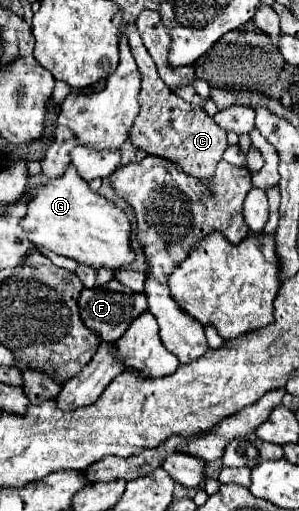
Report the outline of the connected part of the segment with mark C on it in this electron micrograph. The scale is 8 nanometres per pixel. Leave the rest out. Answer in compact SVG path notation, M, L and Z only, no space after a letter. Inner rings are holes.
M135 26L127 28L127 36L129 36L129 46L133 50L139 72L143 76L141 94L139 94L141 112L135 118L135 124L131 128L133 144L147 154L161 156L161 158L167 158L167 160L179 164L187 174L207 182L215 174L215 166L229 146L225 130L219 124L215 124L215 120L201 106L193 106L193 104L185 102L175 92L171 92L167 88L167 84L163 84L163 80L157 72L157 66L151 60L147 48L143 46L141 36Z

